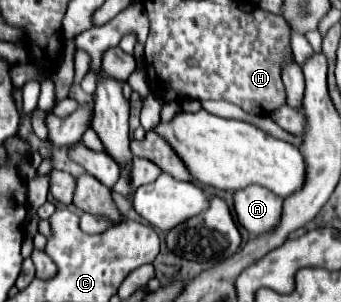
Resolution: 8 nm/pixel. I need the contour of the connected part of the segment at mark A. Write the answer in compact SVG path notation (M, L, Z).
M251 185L235 193L235 215L237 221L251 233L251 235L265 235L277 229L281 221L281 205L283 199L275 197L269 189Z

